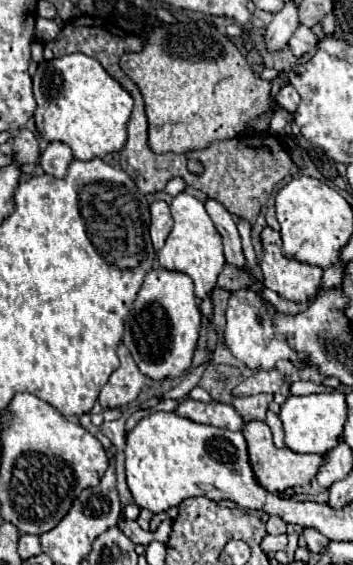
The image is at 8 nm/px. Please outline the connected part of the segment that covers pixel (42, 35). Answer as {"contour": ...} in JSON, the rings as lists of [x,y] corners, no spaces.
{"contour":[[[39,17],[37,25],[35,25],[35,39],[39,43],[51,43],[59,35],[59,31],[61,31],[61,27],[59,27],[59,23],[55,23],[55,19]]]}

